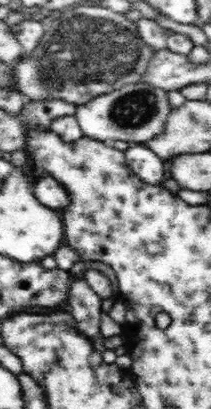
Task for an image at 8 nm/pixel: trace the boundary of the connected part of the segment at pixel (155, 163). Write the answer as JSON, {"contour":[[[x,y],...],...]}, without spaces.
{"contour":[[[128,142],[123,152],[127,164],[147,183],[163,184],[166,179],[163,159],[155,154],[146,143]]]}

